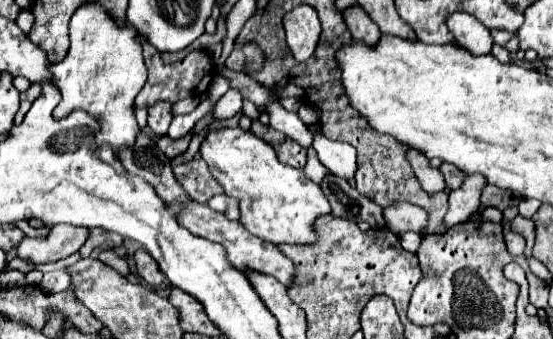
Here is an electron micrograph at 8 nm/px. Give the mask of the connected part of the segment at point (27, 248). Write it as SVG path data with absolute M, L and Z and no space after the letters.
M57 224L43 238L25 236L17 248L17 254L21 258L33 258L33 262L37 262L37 264L57 262L61 258L67 258L67 256L79 252L79 248L85 244L87 236L89 236L87 228Z

